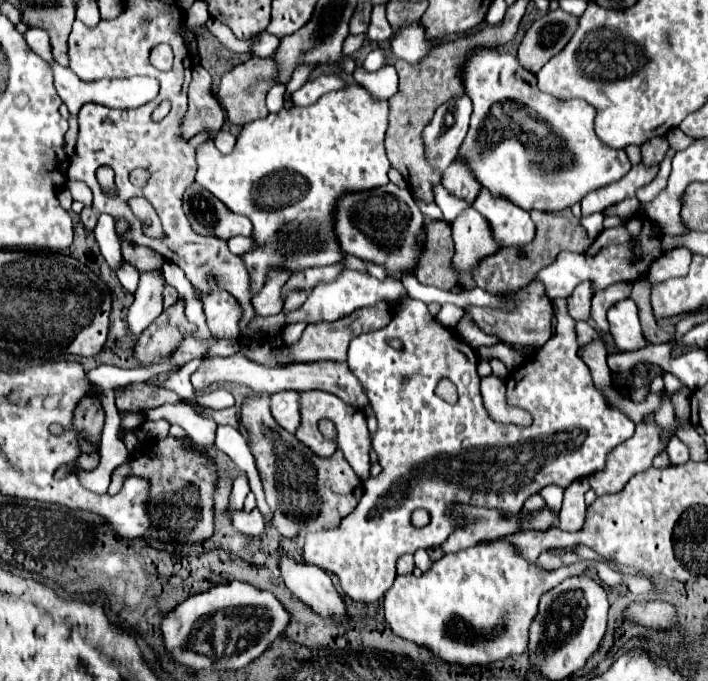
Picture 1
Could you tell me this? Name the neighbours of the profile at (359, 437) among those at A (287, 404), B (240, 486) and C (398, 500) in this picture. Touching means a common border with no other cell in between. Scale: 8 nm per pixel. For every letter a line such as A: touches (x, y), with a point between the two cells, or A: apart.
A: touches (299, 413)
B: apart
C: touches (370, 441)

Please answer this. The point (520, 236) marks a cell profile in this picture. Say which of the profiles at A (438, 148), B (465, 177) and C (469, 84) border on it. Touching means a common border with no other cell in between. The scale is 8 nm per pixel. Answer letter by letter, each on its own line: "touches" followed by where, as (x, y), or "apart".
A: apart
B: touches (477, 196)
C: touches (506, 198)

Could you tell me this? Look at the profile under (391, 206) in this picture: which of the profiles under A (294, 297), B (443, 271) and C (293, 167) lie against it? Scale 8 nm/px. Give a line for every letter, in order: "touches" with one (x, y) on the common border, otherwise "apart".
A: apart
B: touches (419, 257)
C: touches (338, 200)

